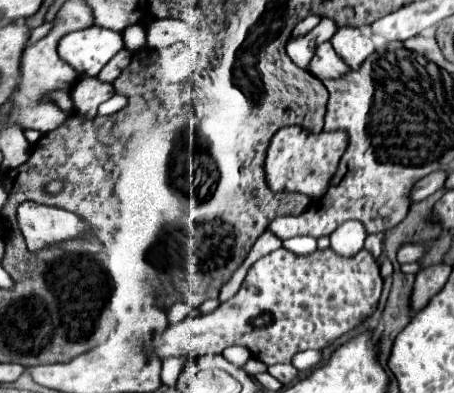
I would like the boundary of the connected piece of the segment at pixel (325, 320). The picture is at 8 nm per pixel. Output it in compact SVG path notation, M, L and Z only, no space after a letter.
M278 249L250 267L240 291L232 299L228 299L228 303L222 303L216 311L208 315L188 315L184 321L168 325L162 333L156 333L144 347L164 361L168 357L182 355L198 357L206 353L222 353L230 345L242 345L266 365L292 363L292 357L296 353L306 349L330 347L336 339L356 329L364 319L368 319L376 311L380 293L380 267L366 249L362 249L356 257L350 259L338 257L332 249L316 251L308 257L296 257L286 249Z

